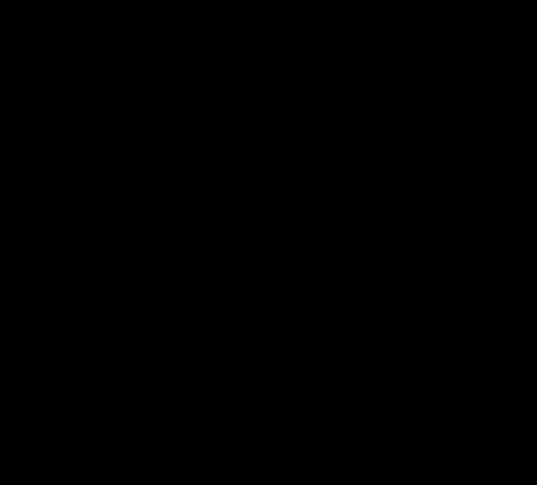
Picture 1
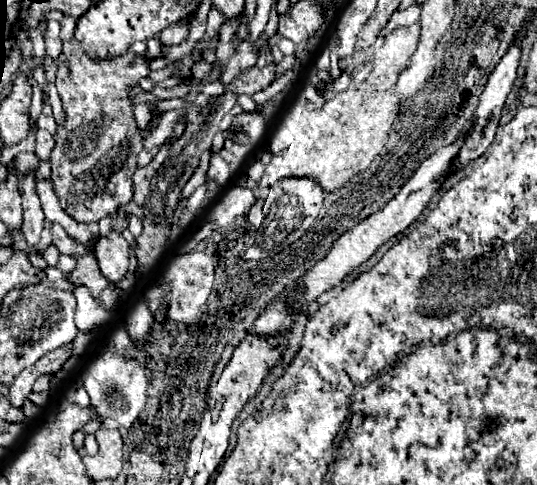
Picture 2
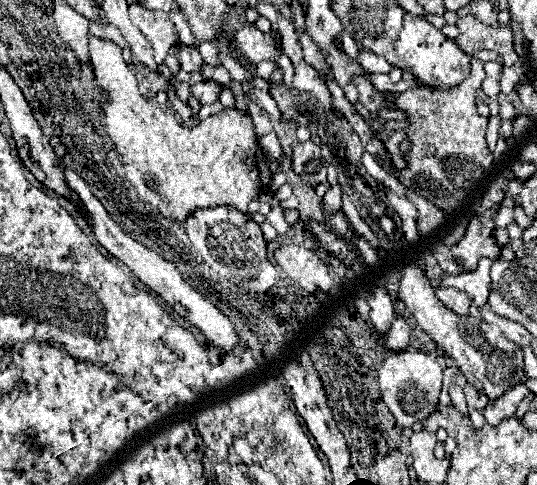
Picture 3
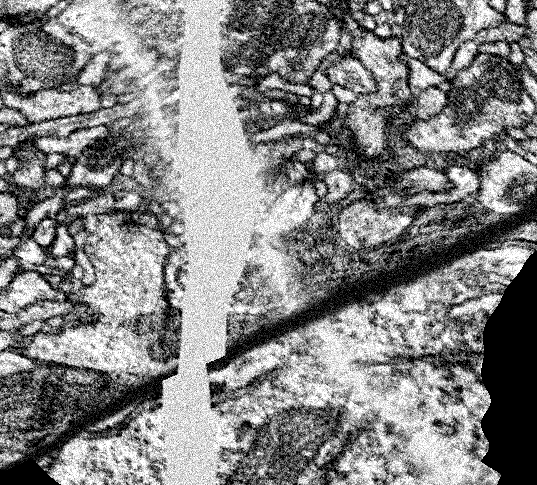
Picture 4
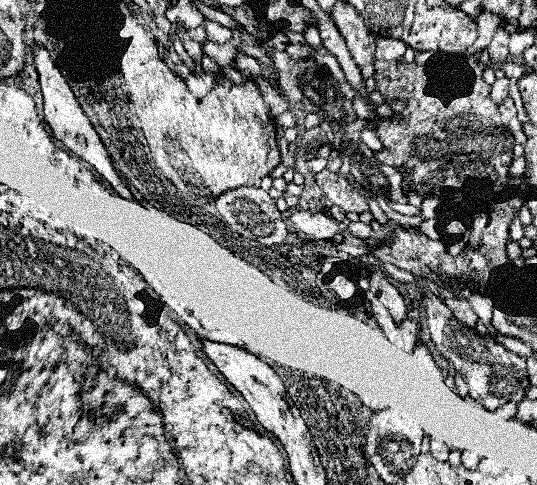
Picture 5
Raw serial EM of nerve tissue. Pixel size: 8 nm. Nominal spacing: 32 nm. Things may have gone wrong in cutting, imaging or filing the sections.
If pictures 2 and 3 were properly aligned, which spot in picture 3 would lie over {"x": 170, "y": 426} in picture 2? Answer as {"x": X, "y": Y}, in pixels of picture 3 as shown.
{"x": 362, "y": 422}

